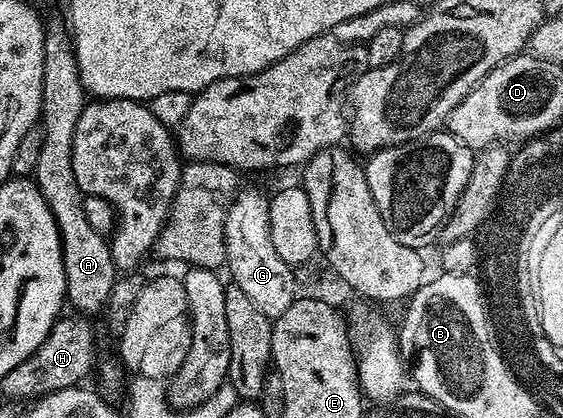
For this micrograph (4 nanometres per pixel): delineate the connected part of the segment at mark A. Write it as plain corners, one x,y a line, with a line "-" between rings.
49,26
44,39
44,83
40,114
42,146
32,180
37,185
40,195
44,195
58,228
64,259
66,301
74,304
78,308
75,310
82,315
103,312
116,280
110,242
95,231
92,223
88,223
88,215
84,215
82,202
84,194
76,183
76,171
72,171
72,135
76,131
82,107
87,101
88,95
82,88
74,43
67,26

